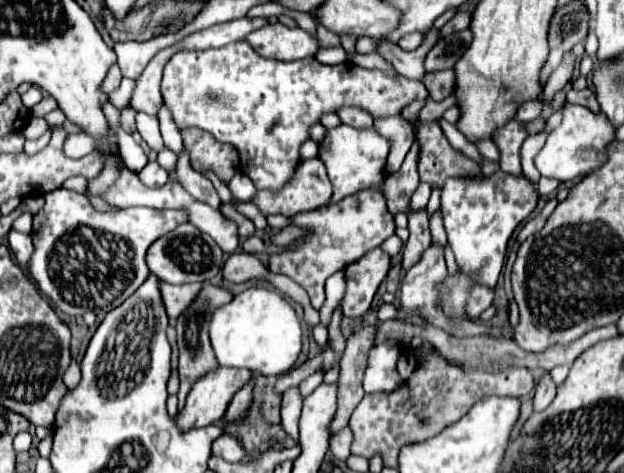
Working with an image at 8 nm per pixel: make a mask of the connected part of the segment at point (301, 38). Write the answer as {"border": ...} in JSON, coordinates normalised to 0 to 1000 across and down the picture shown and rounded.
{"border":[[[426,51],[394,80],[413,106],[413,114],[439,127],[484,127],[503,118],[513,106],[510,80],[481,55],[462,59],[455,51]]]}

